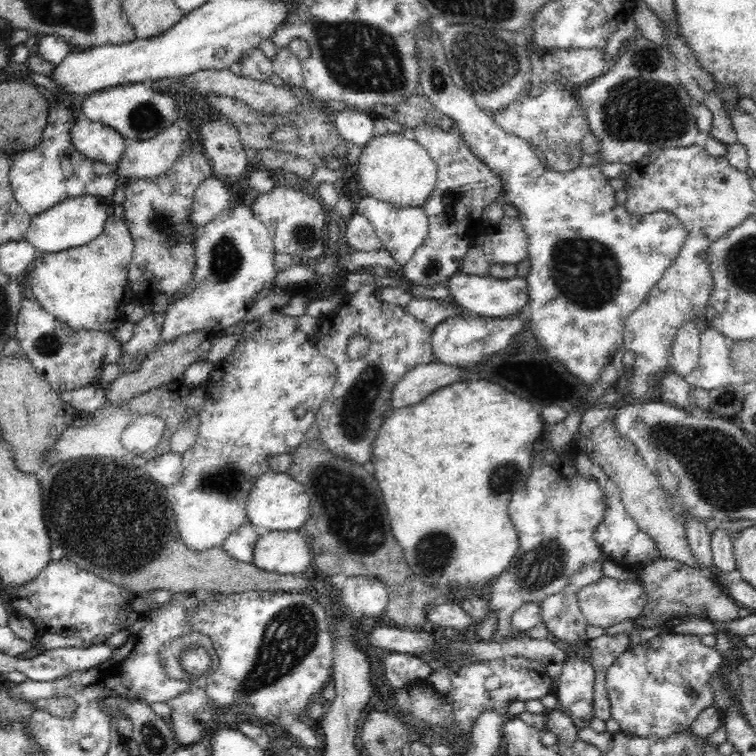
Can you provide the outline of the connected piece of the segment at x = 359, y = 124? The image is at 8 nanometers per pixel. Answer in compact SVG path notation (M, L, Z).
M346 110L331 113L340 137L355 146L366 147L374 135L375 117L362 111Z

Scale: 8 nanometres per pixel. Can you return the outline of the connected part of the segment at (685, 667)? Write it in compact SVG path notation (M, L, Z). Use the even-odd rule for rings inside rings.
M661 633L654 639L630 647L618 656L609 669L606 678L606 690L610 699L610 718L614 718L623 733L648 738L666 738L670 734L682 734L691 731L695 718L709 706L713 705L713 688L710 684L711 674L717 672L723 657L716 647L707 646L698 635Z

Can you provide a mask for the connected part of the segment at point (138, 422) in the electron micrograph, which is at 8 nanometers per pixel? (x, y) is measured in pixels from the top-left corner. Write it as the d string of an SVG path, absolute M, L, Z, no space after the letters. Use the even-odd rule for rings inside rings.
M150 415L136 417L121 434L121 445L136 456L154 448L162 438L166 422L163 418Z

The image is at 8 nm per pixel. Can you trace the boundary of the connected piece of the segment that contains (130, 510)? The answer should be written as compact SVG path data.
M78 457L70 459L66 462L55 463L49 466L48 475L42 480L39 480L40 488L42 489L42 516L46 526L49 527L48 535L50 535L50 542L52 546L62 546L66 552L62 552L62 556L70 558L72 562L76 562L82 570L90 570L94 572L96 576L105 578L110 582L116 584L116 586L124 588L130 592L142 593L150 590L168 590L172 593L214 593L217 595L226 594L232 595L244 593L246 591L258 591L258 592L298 592L306 593L306 588L310 590L312 586L310 578L304 576L303 573L298 574L278 574L271 573L270 571L262 570L256 567L254 563L243 563L234 560L228 556L228 553L222 549L206 549L201 551L190 550L186 546L186 543L180 538L180 531L178 531L178 525L176 525L176 517L174 511L172 511L170 503L166 500L160 500L156 496L160 496L158 492L167 494L166 487L156 486L142 468L128 468L128 466L122 466L119 459L113 459L112 457Z

